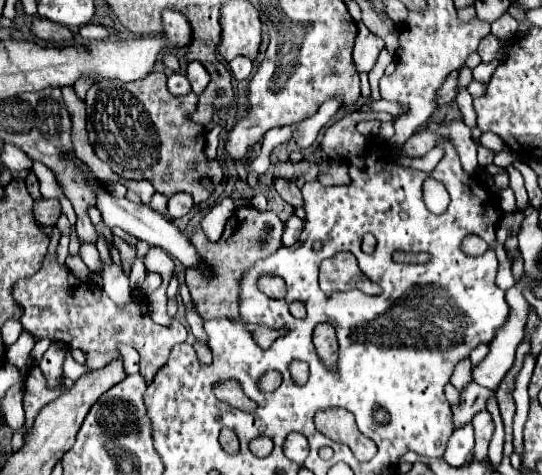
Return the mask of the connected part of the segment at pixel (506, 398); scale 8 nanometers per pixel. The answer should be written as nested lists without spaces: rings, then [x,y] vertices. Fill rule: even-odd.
[[[521,345],[517,349],[517,357],[515,357],[515,363],[513,363],[513,369],[505,375],[505,379],[501,381],[501,385],[497,387],[497,403],[499,403],[499,409],[501,409],[501,417],[503,417],[504,425],[504,446],[503,455],[510,457],[514,451],[513,447],[513,415],[515,415],[515,401],[513,401],[513,389],[515,389],[515,377],[519,375],[523,367],[523,359],[521,359]]]

